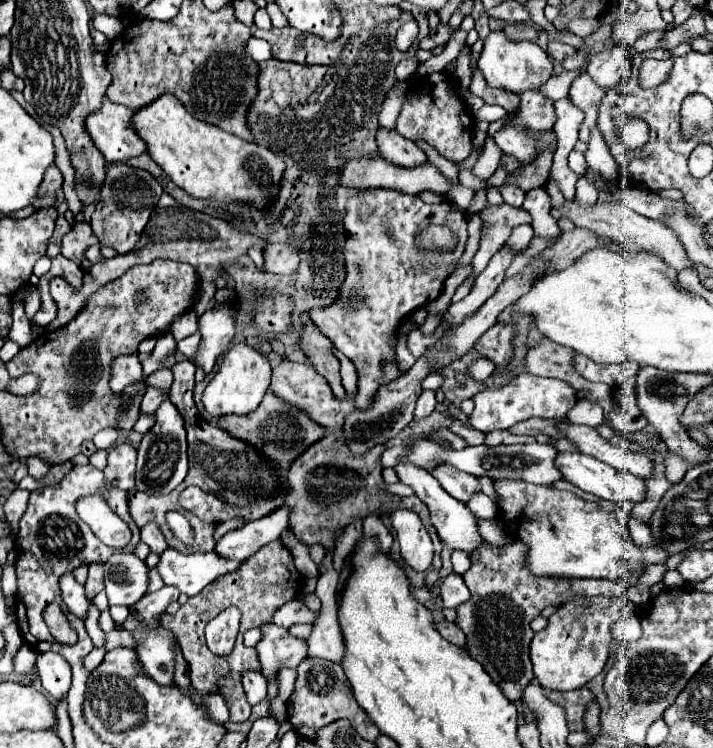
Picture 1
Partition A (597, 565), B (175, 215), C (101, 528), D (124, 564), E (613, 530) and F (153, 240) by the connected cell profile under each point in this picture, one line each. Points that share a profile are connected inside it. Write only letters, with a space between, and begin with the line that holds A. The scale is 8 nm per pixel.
A E
B F
C
D

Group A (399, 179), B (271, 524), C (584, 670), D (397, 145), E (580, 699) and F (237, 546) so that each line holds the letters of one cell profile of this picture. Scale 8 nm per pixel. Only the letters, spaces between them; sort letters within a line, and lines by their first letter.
A
B F
C
D
E

